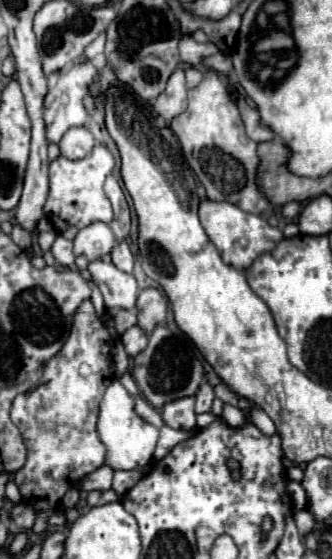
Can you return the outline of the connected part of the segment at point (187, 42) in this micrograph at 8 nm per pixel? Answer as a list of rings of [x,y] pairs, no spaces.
[[[185,35],[179,41],[179,53],[181,53],[181,61],[193,67],[199,67],[201,61],[213,53],[217,53],[217,47],[213,43],[197,43],[193,41],[193,37]]]

